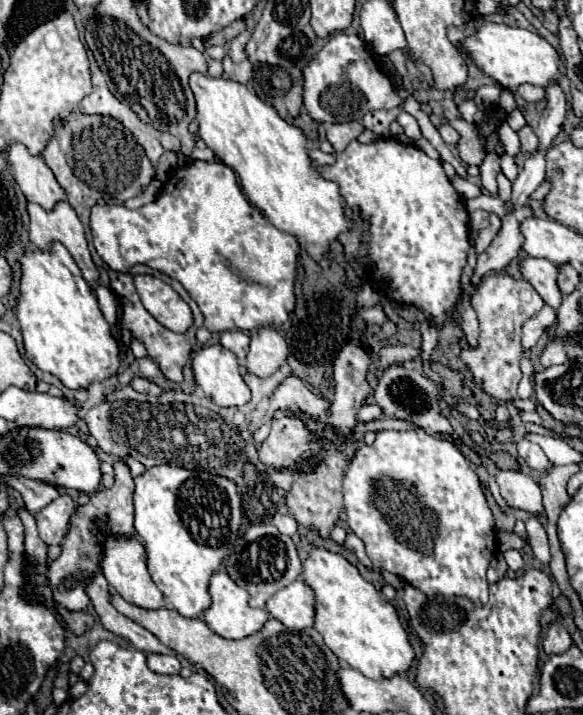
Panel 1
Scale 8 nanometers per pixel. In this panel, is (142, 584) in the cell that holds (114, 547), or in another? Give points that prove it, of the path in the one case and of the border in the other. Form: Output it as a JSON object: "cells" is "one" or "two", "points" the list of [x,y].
{"cells":"one","points":[[129,565]]}

